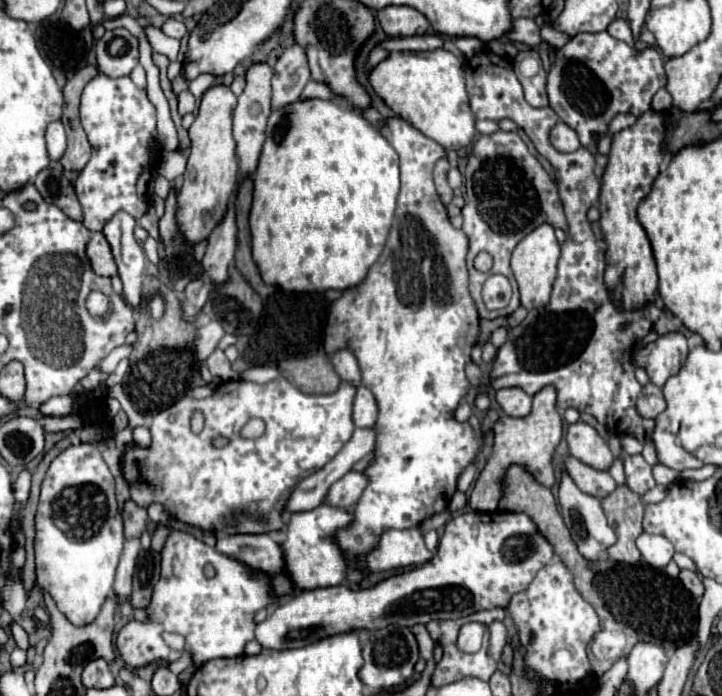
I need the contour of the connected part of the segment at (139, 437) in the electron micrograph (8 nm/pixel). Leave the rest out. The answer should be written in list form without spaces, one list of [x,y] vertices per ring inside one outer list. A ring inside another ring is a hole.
[[[135,427],[133,429],[133,441],[135,441],[135,447],[141,447],[141,449],[149,449],[151,447],[151,433],[147,427]]]

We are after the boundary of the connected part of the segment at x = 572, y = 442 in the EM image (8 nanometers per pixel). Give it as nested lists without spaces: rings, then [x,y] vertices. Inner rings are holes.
[[[577,421],[567,429],[567,443],[569,453],[579,461],[595,467],[595,469],[609,469],[613,463],[613,455],[605,443],[605,439],[595,431],[595,427]]]

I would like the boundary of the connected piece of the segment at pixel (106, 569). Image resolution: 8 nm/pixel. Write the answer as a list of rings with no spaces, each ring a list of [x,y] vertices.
[[[95,443],[71,445],[51,461],[41,485],[41,499],[35,523],[37,523],[37,537],[35,537],[37,587],[45,589],[55,599],[59,611],[73,625],[85,625],[87,621],[93,621],[103,601],[113,591],[115,571],[125,541],[123,519],[115,495],[115,479]]]

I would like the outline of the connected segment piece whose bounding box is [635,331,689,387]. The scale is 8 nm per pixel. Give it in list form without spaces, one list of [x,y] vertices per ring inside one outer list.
[[[667,333],[661,335],[657,341],[649,343],[635,355],[635,365],[645,367],[651,383],[665,385],[671,373],[677,373],[687,359],[689,347],[687,339],[681,333]]]

